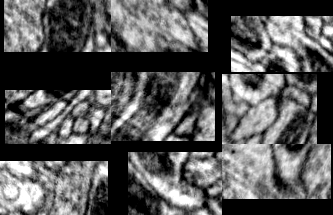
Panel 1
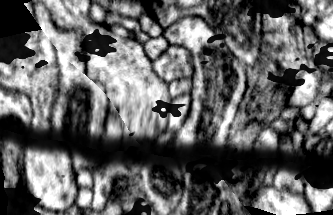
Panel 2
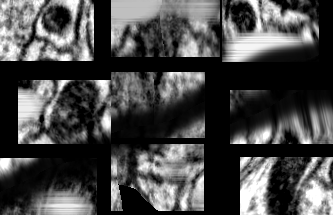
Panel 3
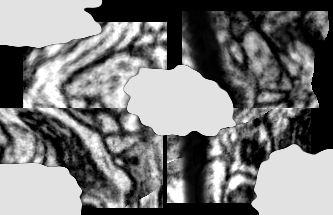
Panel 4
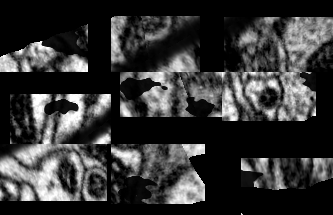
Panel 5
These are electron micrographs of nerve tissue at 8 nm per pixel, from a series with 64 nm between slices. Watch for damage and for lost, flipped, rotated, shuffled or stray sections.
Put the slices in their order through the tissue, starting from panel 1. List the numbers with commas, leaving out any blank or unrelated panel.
1, 2, 3, 5, 4

